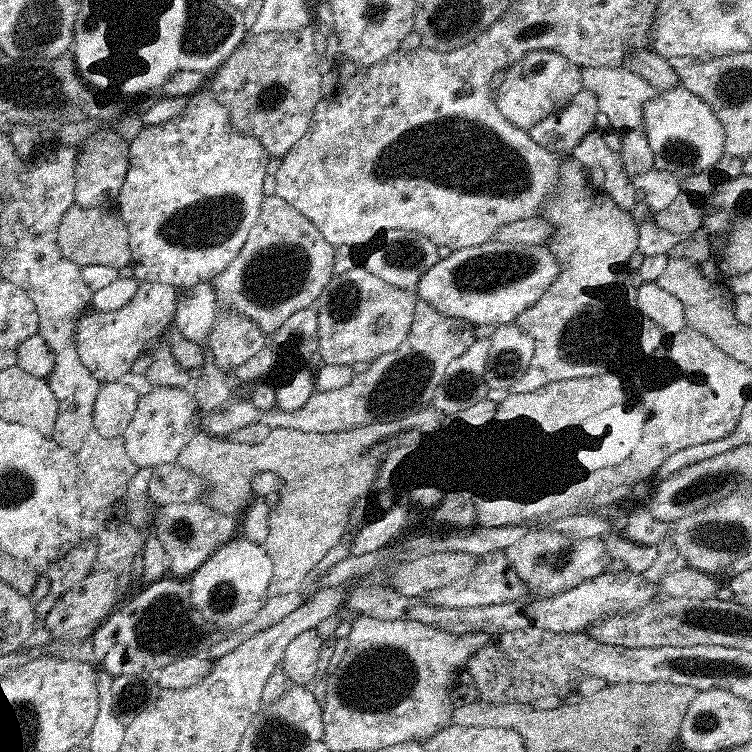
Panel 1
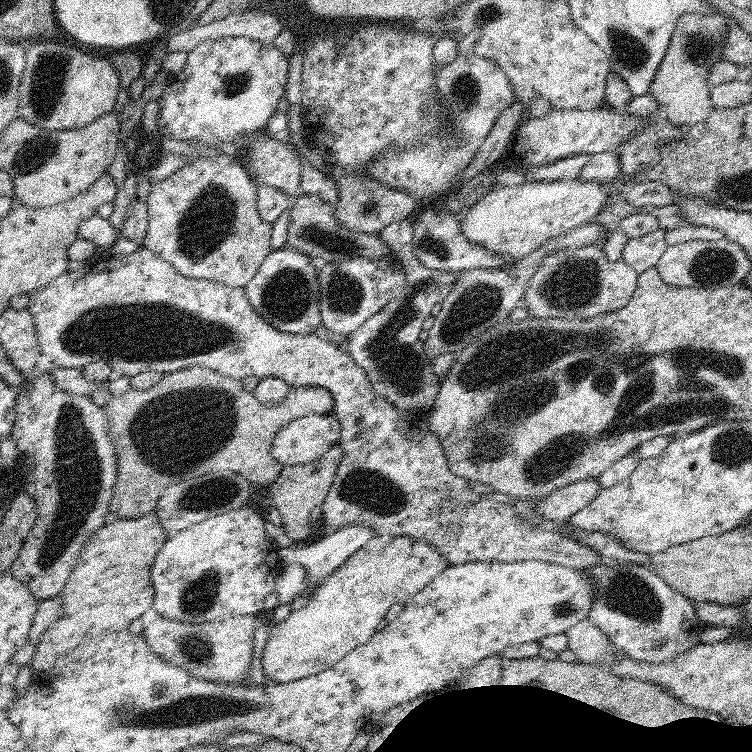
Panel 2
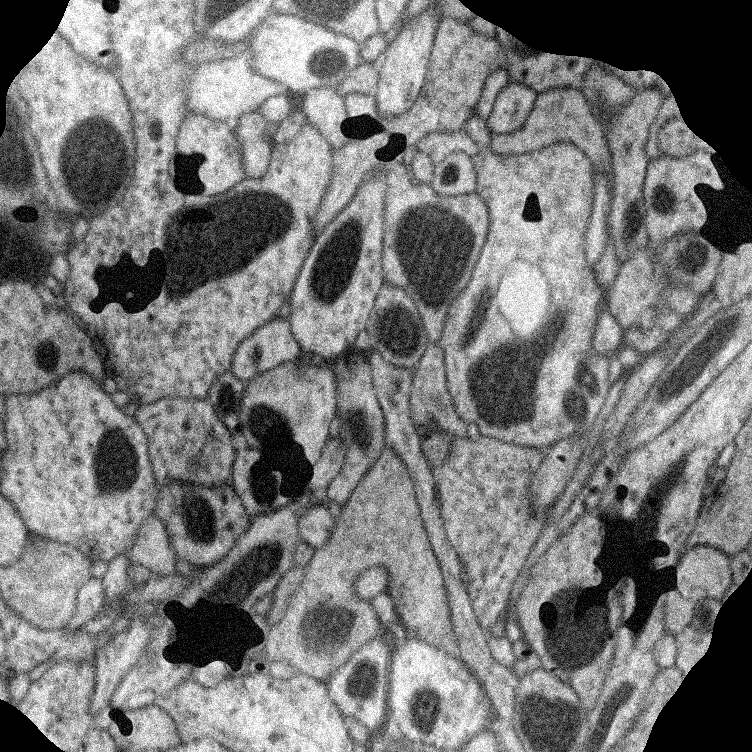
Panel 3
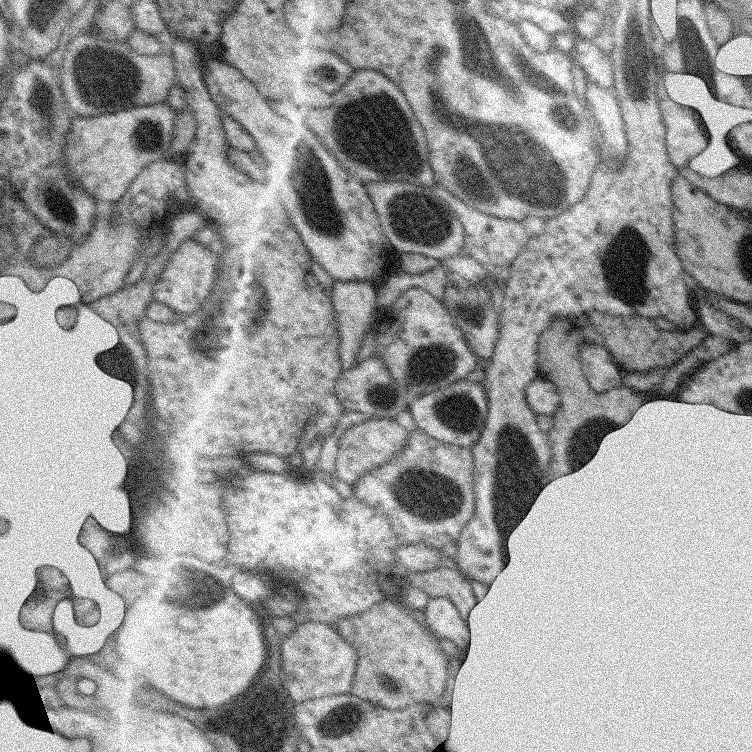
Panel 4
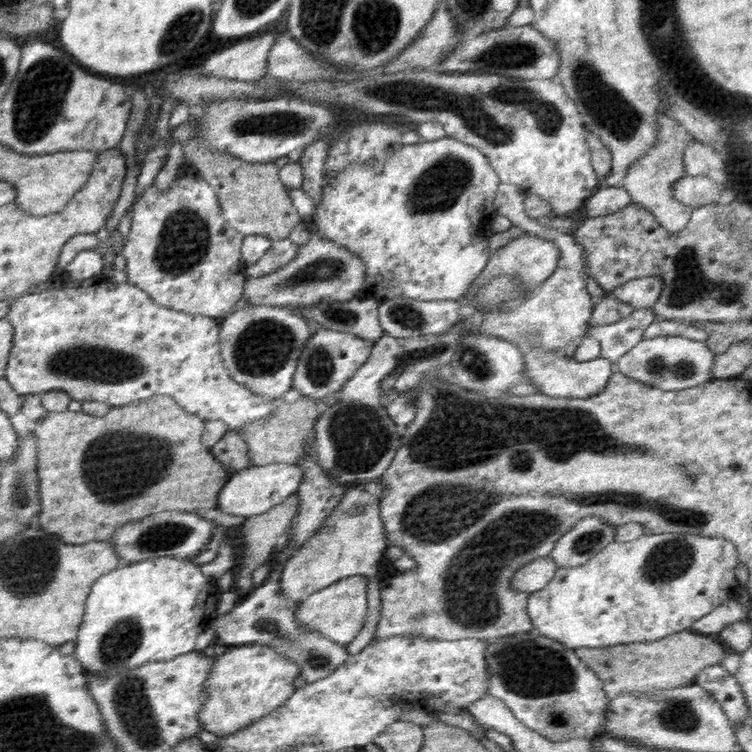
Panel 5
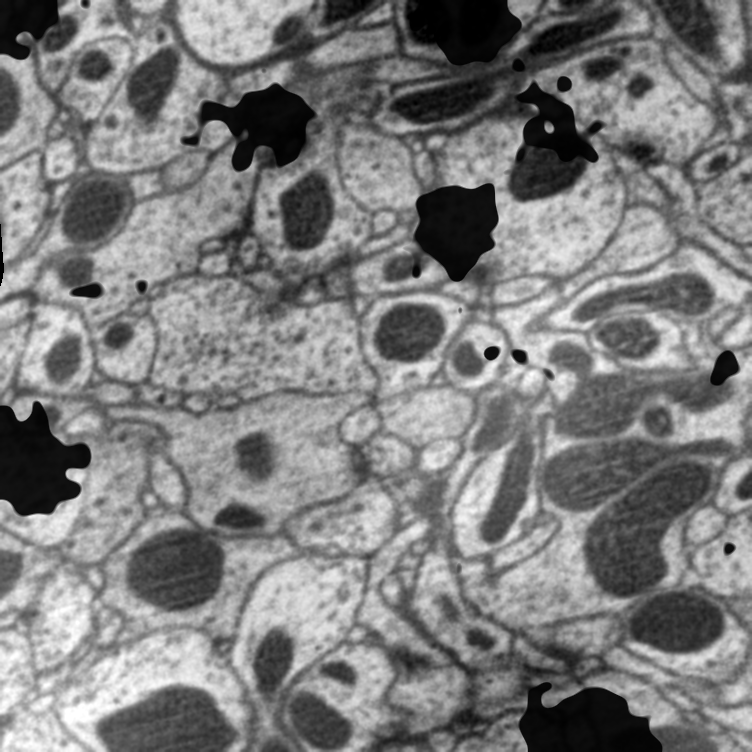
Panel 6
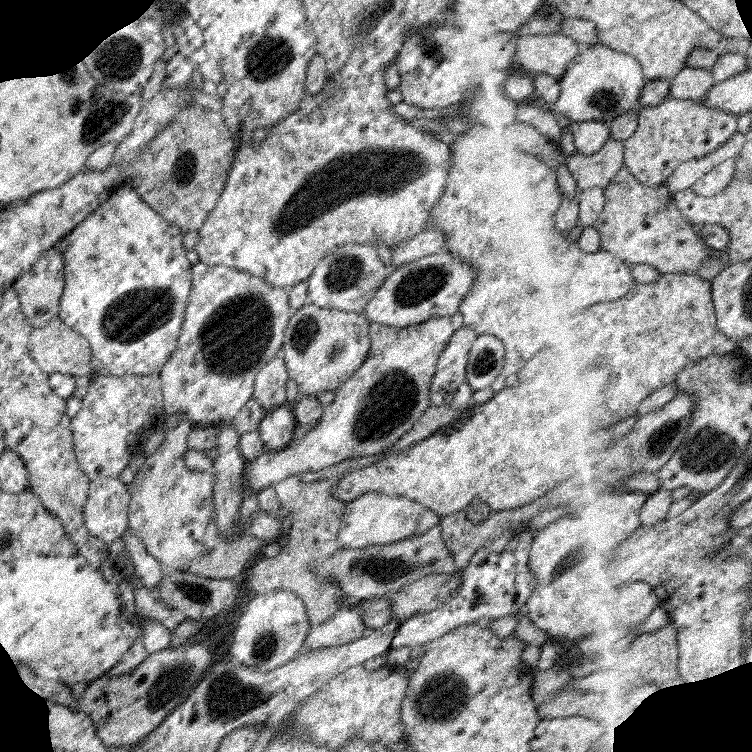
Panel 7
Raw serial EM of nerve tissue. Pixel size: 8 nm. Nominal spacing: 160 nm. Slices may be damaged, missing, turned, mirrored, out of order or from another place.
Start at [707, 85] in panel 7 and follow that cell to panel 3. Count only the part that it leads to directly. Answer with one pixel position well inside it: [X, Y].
[390, 3]

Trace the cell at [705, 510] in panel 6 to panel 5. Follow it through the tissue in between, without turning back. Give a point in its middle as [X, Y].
[530, 578]

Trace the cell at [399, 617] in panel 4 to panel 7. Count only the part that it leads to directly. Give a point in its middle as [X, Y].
[57, 347]

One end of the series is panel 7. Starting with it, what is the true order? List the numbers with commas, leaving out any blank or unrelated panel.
7, 1, 3, 4, 2, 5, 6

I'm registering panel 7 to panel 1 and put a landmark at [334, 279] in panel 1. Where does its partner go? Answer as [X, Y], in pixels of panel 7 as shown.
[296, 322]

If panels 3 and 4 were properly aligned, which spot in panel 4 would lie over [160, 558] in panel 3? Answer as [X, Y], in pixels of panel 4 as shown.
[453, 548]

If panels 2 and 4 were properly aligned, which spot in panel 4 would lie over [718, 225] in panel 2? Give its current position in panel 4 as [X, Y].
[277, 14]

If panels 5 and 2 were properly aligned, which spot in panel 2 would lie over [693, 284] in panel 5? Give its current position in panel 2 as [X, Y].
[717, 179]

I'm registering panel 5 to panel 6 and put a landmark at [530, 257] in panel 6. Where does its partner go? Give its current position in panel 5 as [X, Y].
[401, 286]

